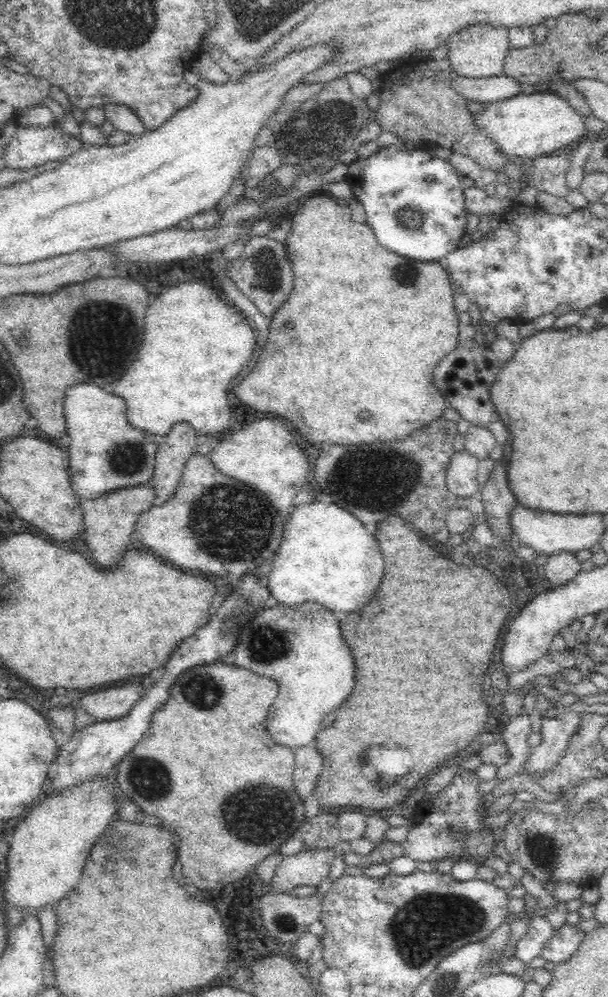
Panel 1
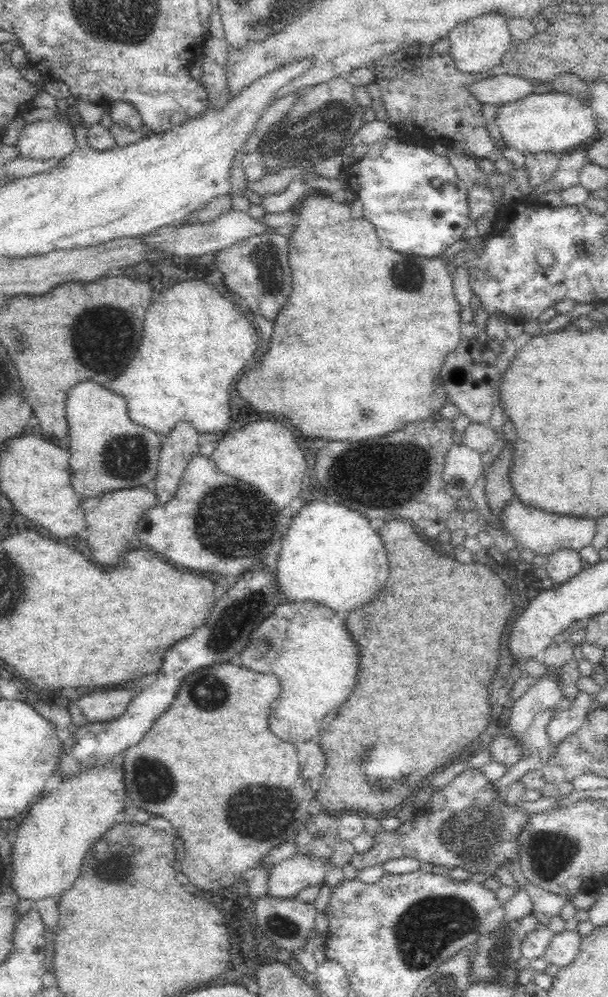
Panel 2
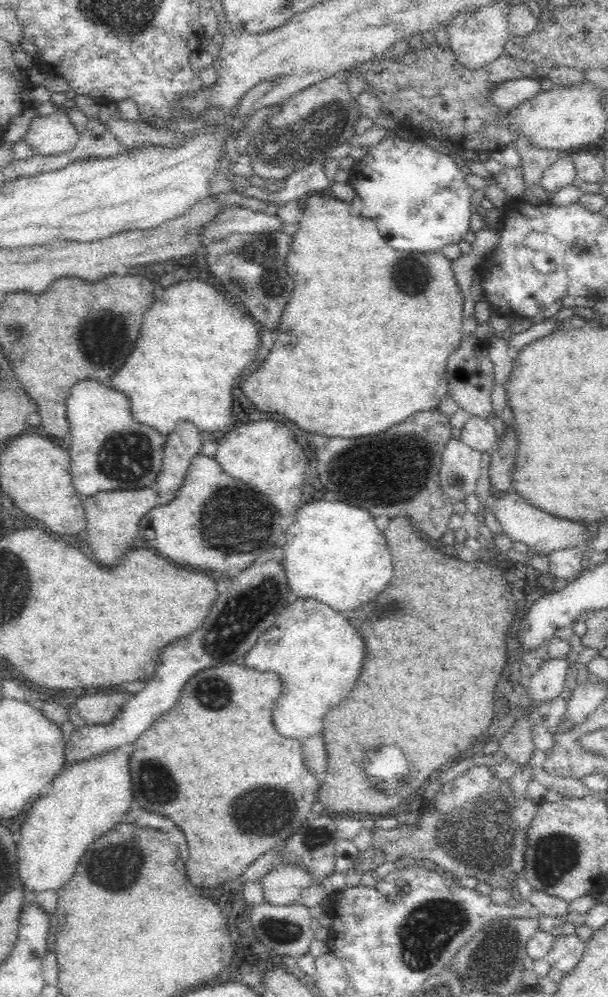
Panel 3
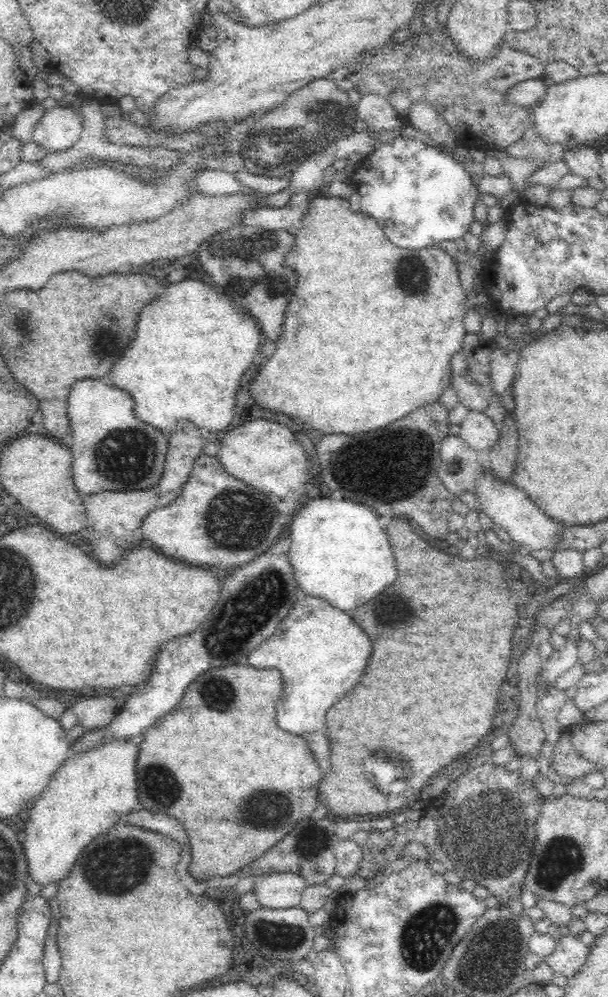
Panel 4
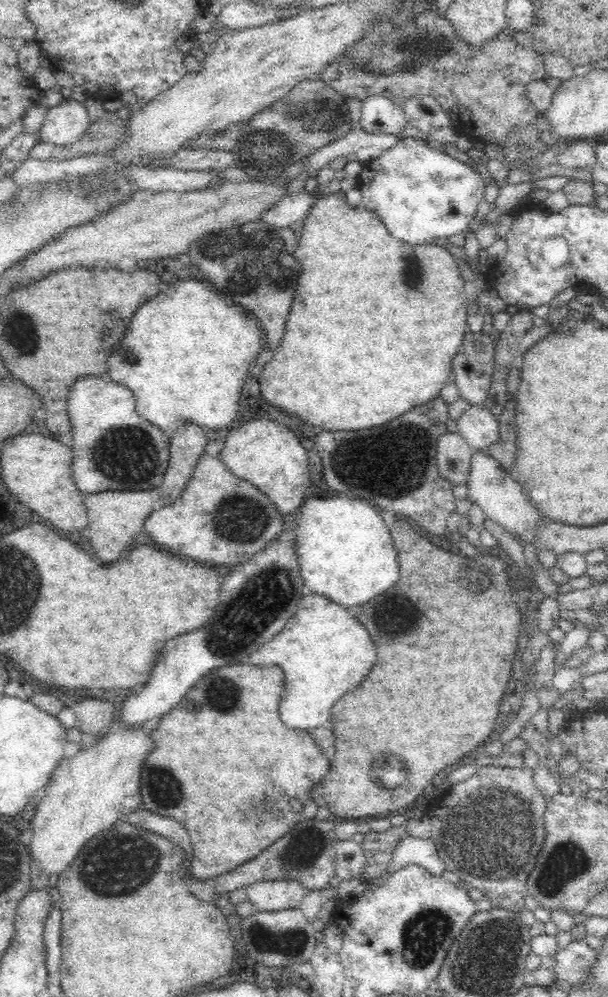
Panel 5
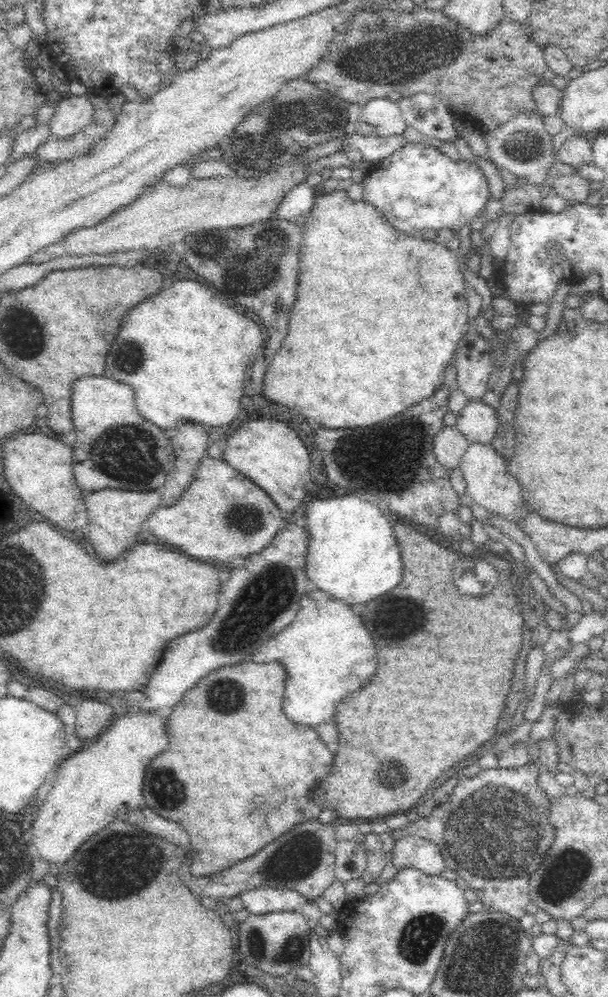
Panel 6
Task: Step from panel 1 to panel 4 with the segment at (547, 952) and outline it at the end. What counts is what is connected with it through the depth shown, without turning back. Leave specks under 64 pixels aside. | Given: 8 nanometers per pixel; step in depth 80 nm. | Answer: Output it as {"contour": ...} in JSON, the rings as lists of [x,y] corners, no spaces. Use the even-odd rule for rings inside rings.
{"contour":[[[566,935],[557,938],[554,952],[546,956],[543,961],[548,963],[555,974],[564,976],[567,980],[574,978],[580,968],[586,964],[590,948],[580,941],[578,935]]]}

